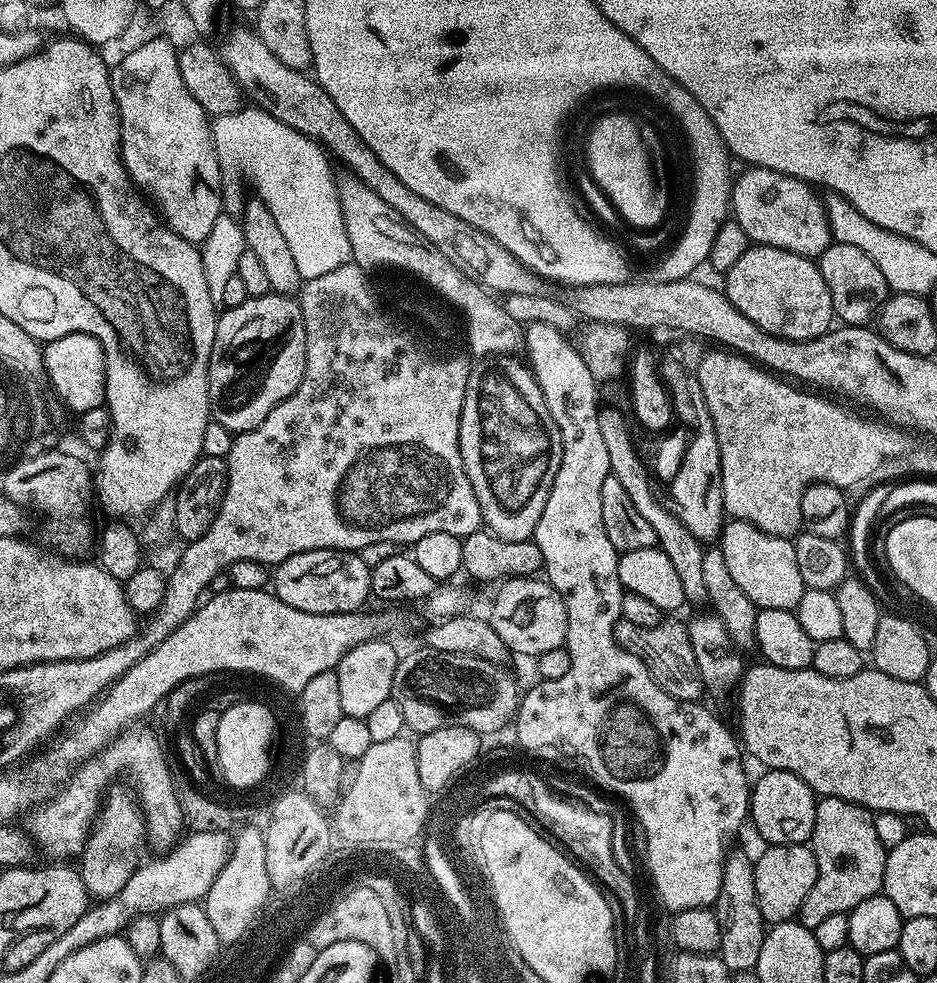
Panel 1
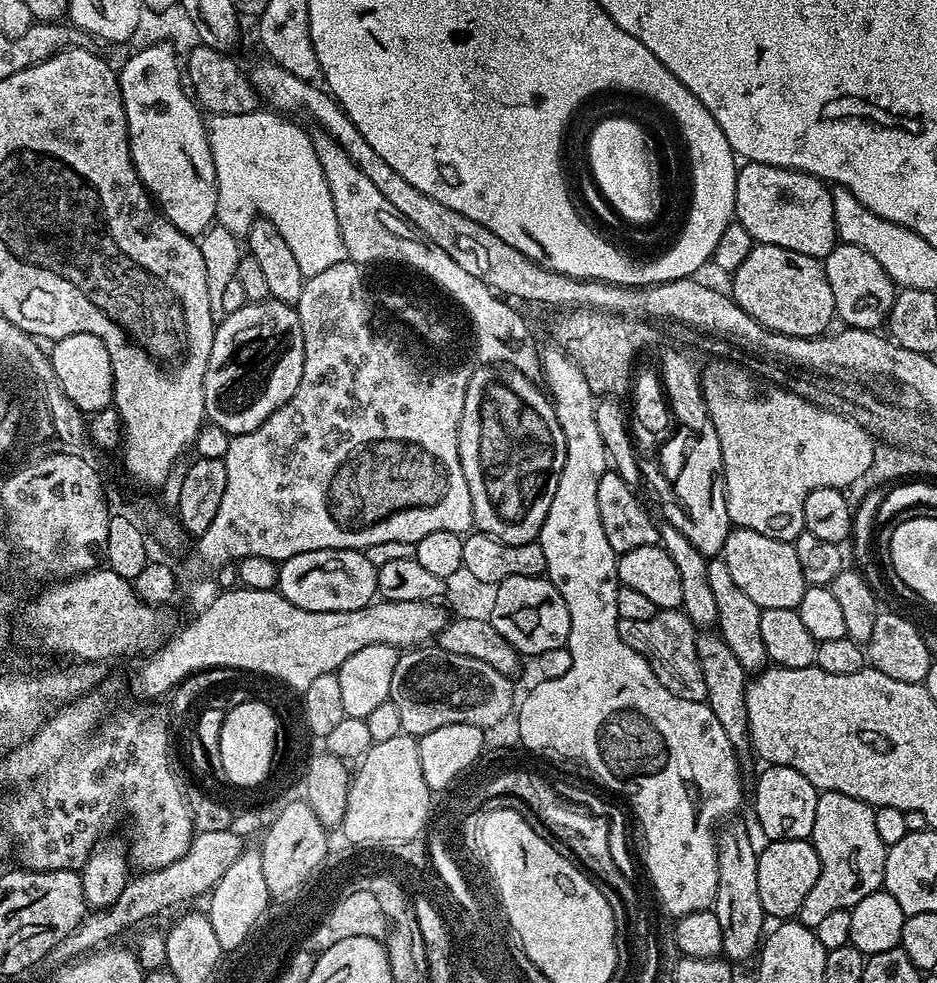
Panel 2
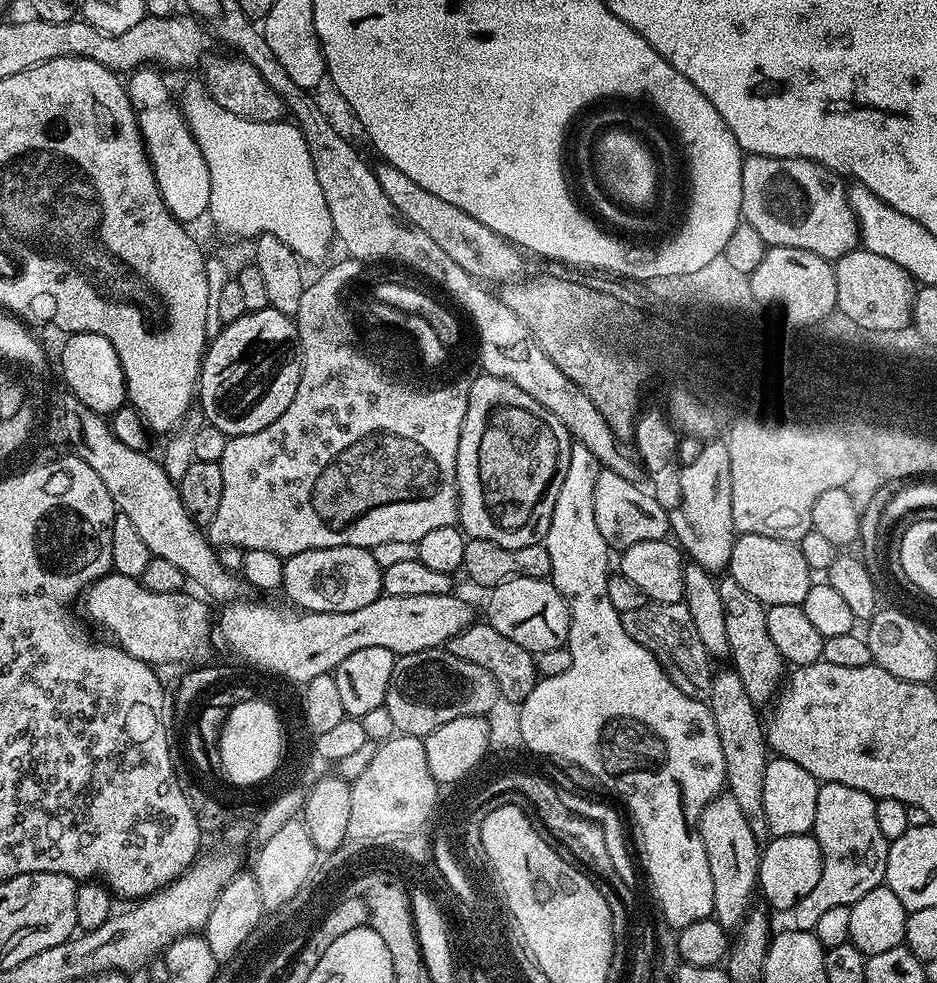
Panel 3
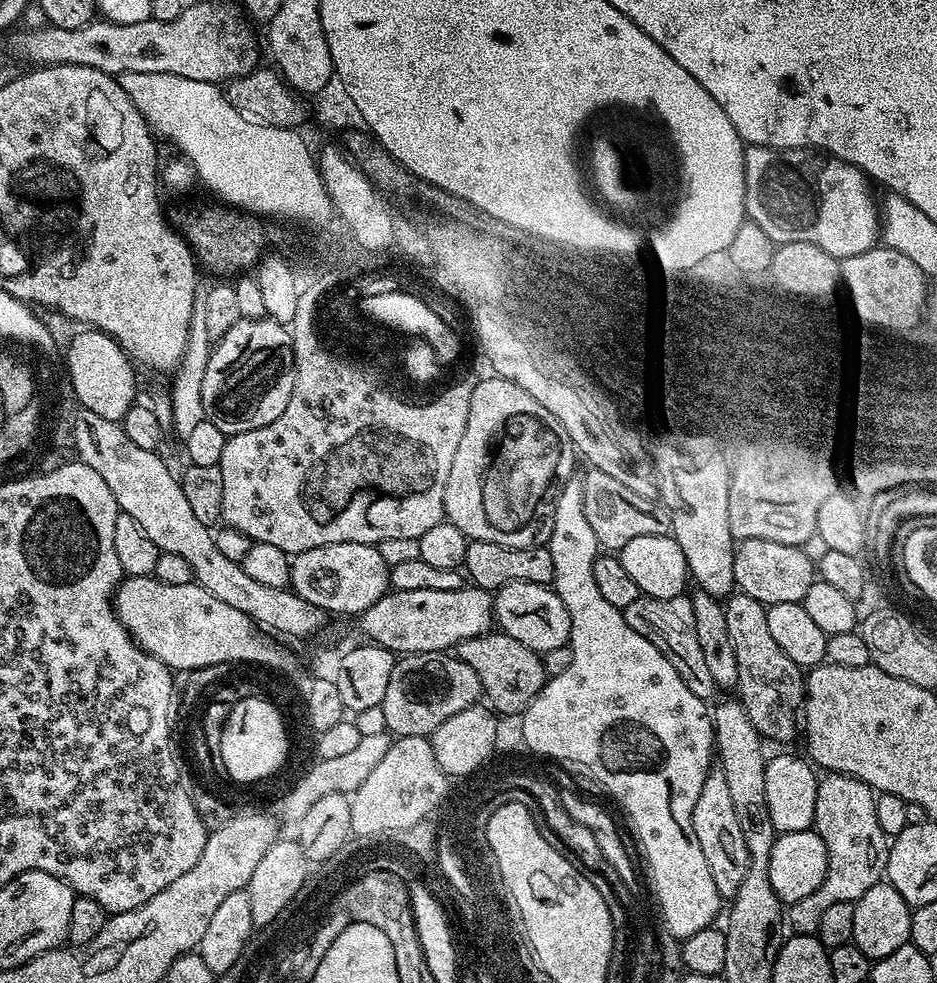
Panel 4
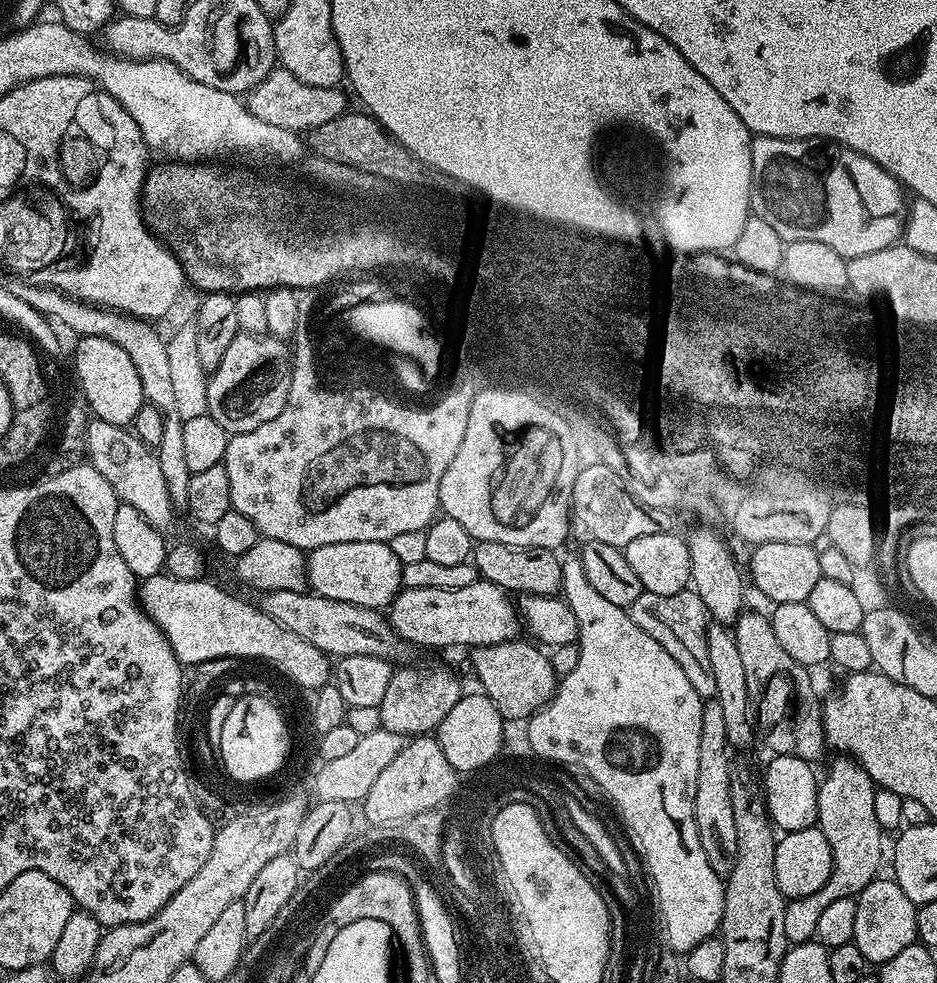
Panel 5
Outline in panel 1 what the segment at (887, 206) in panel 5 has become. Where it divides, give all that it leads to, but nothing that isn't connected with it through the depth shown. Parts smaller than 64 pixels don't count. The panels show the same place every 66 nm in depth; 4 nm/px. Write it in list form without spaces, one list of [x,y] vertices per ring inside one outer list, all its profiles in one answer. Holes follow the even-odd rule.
[[[751,166],[745,167],[743,170],[745,172],[741,176],[739,173],[735,177],[732,186],[730,212],[738,226],[747,234],[749,241],[753,245],[765,244],[782,250],[790,250],[799,256],[819,258],[828,245],[833,243],[833,239],[828,219],[824,214],[824,203],[818,195],[817,189],[804,180],[790,178],[786,174],[778,174],[774,170]]]

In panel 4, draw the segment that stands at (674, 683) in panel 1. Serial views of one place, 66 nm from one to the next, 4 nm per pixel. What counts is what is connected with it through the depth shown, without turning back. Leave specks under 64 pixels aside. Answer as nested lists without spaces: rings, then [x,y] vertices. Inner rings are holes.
[[[640,595],[630,606],[623,608],[623,614],[630,630],[642,634],[678,670],[682,682],[686,682],[687,688],[698,698],[706,702],[711,701],[711,696],[718,692],[714,678],[710,678],[710,670],[706,667],[706,661],[702,655],[702,646],[698,642],[698,633],[694,627],[694,606],[687,595],[675,596],[674,598],[650,598],[646,595]]]

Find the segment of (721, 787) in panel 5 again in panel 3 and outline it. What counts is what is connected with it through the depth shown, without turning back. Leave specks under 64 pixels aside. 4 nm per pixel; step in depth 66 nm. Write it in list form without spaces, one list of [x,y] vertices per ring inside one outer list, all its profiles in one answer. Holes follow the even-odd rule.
[[[727,794],[714,797],[702,810],[700,837],[702,846],[706,846],[706,862],[710,862],[710,878],[714,881],[714,918],[722,927],[735,930],[753,907],[752,895],[755,897],[758,892],[761,845],[738,802]]]

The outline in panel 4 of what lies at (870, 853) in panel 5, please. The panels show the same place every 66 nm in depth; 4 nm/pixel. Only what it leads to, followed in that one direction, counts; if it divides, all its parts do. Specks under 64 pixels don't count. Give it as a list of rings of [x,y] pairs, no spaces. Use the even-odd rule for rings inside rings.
[[[830,772],[819,777],[814,798],[814,830],[826,842],[826,878],[814,894],[806,894],[802,902],[787,905],[786,924],[797,936],[811,936],[818,930],[823,912],[837,902],[855,904],[870,886],[881,883],[888,870],[890,838],[878,826],[874,815],[877,793],[856,776]]]

